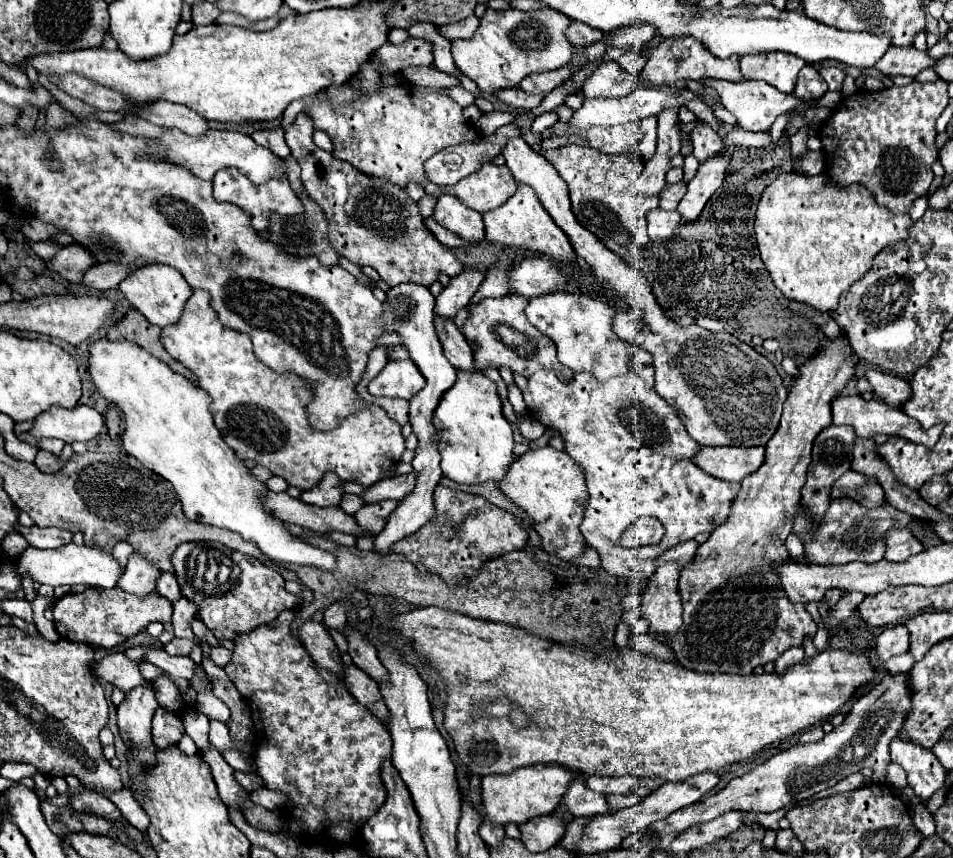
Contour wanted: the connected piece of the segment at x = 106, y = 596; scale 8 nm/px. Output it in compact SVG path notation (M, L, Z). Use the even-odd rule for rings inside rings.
M87 588L83 594L67 594L59 598L53 606L53 616L55 616L55 630L59 636L73 640L73 642L85 642L91 646L101 646L101 648L115 648L117 644L125 642L127 638L135 636L139 630L147 628L149 622L171 622L171 602L159 596L157 592L137 598L129 592L123 592L119 588L113 590L99 590L99 588Z

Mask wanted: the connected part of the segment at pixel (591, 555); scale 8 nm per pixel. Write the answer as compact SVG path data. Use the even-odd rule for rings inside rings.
M589 547L582 555L572 559L570 562L578 563L581 566L587 566L590 568L598 568L601 564L598 552L591 547Z

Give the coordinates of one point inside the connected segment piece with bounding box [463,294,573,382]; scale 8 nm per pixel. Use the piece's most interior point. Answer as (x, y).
(480, 329)

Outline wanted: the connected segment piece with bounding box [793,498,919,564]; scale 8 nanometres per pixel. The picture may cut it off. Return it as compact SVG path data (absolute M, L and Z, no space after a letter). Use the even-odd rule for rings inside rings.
M841 498L841 500L831 500L831 506L821 524L813 524L807 518L803 506L799 506L793 532L801 534L805 542L805 554L807 550L813 550L813 562L821 562L821 564L841 564L851 560L877 562L885 554L885 542L883 542L885 532L889 528L907 528L913 522L919 522L919 520L905 516L905 512L897 512L897 508L893 508L891 504L869 510L857 504L855 500Z

